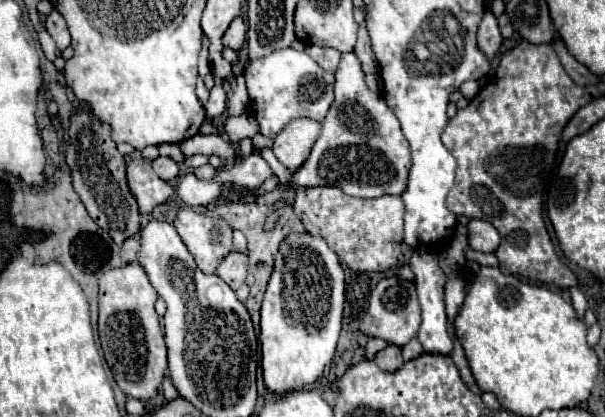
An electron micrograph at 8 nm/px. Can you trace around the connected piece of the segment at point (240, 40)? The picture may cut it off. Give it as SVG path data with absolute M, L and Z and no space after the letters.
M235 17L231 21L231 25L227 27L227 31L223 33L223 45L239 51L243 47L243 43L245 43L245 35L247 35L247 27L245 27L243 19Z

